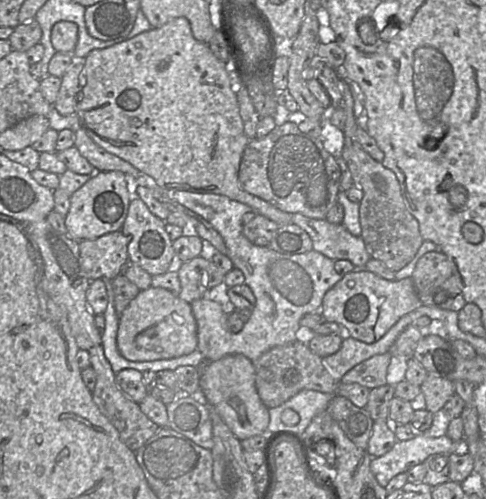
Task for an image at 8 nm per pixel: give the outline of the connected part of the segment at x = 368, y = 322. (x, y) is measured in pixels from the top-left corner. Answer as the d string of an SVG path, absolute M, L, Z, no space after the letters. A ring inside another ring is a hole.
M355 269L326 292L319 312L323 319L344 326L351 337L369 344L381 339L402 316L421 305L411 277L391 281Z

